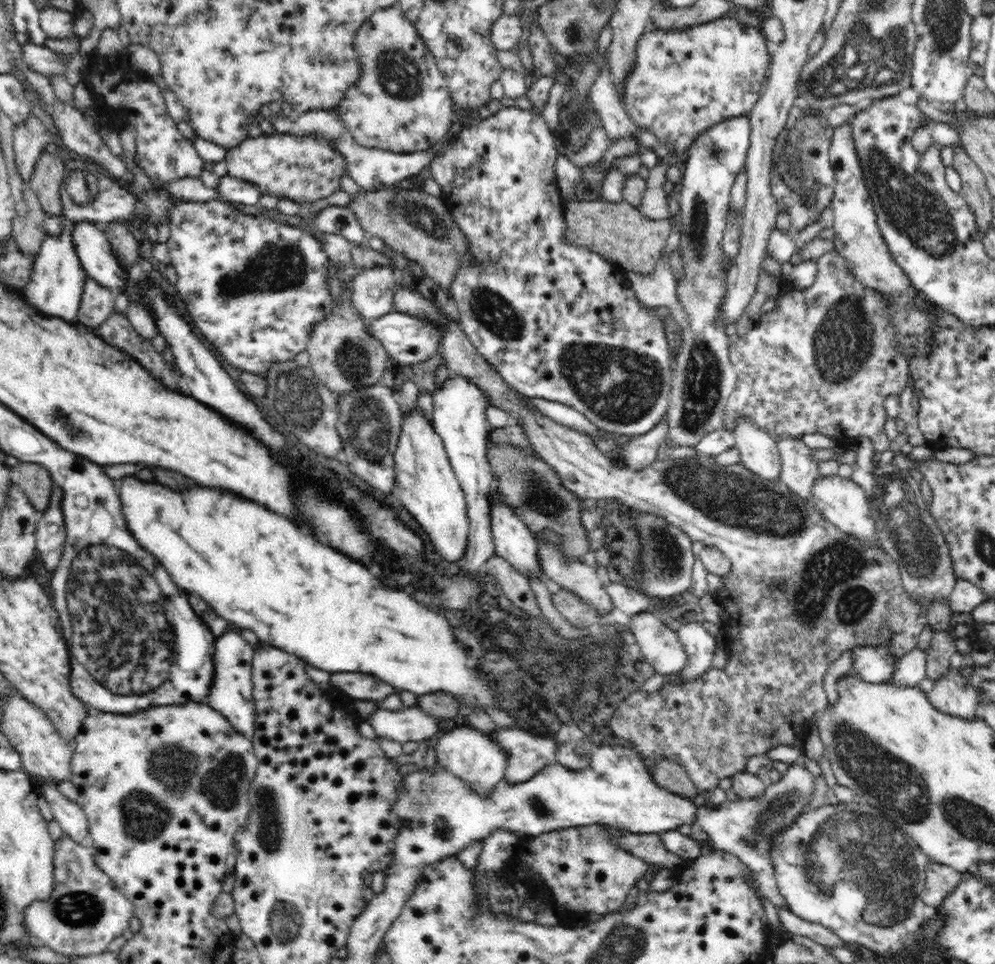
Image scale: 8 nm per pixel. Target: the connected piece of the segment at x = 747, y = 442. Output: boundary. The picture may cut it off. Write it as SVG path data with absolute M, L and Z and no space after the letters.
M746 420L740 422L732 434L745 468L766 480L780 480L782 459L777 442L768 432Z

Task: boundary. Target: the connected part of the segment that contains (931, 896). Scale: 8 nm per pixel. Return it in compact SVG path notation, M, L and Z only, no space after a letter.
M930 862L930 866L926 868L926 883L922 892L922 901L937 910L942 906L944 898L952 894L954 888L958 888L964 874L958 873L954 867L937 862Z

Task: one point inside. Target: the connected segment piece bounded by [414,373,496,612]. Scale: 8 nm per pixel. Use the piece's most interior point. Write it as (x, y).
(460, 419)

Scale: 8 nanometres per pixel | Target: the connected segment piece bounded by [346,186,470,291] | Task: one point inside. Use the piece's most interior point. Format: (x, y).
(419, 225)

